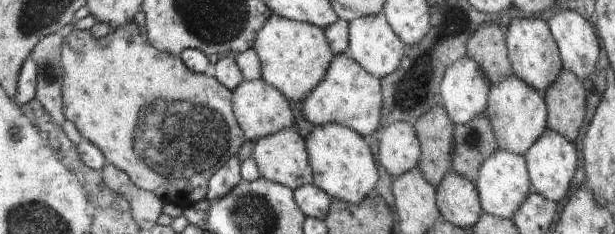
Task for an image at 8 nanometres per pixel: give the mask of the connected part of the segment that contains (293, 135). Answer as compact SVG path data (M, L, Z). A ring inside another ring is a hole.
M294 126L258 139L251 155L256 161L256 167L258 167L261 176L272 183L279 183L291 190L313 184L314 173L310 167L305 138L298 133Z

